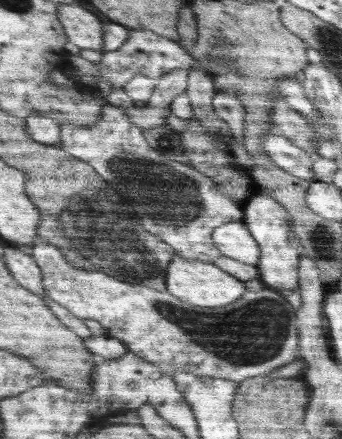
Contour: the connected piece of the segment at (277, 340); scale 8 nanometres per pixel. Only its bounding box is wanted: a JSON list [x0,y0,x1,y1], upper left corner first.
[32,239,298,383]

